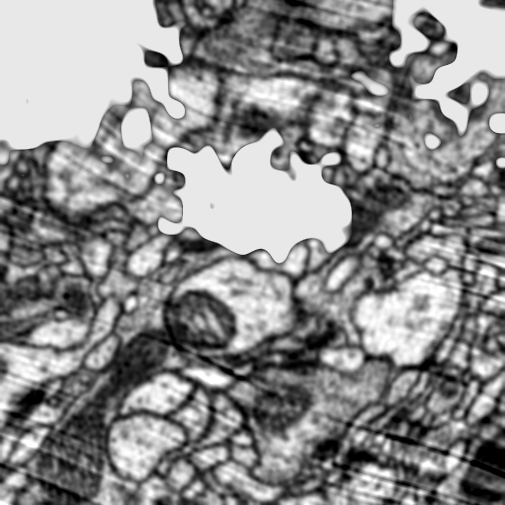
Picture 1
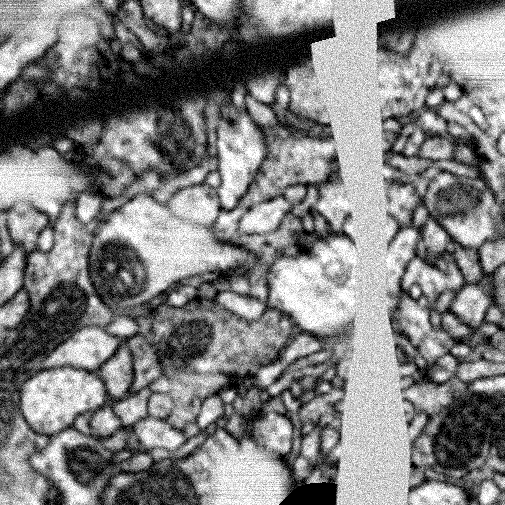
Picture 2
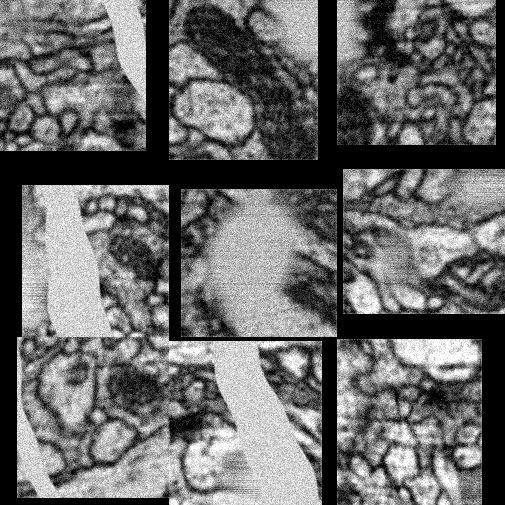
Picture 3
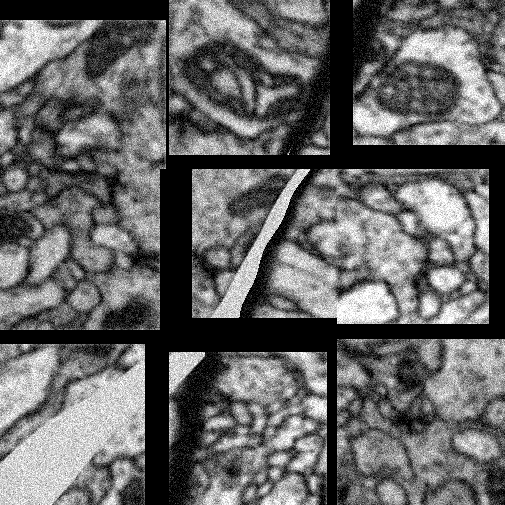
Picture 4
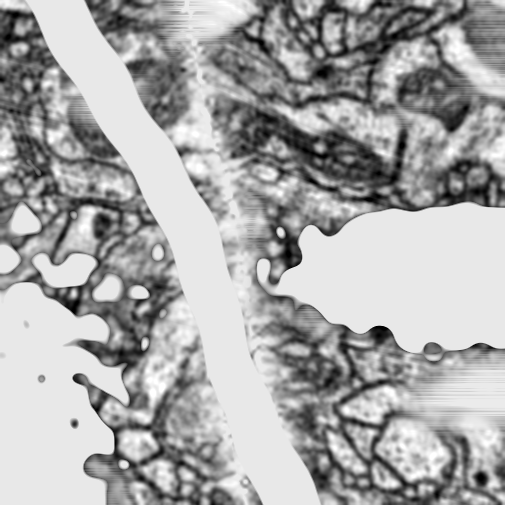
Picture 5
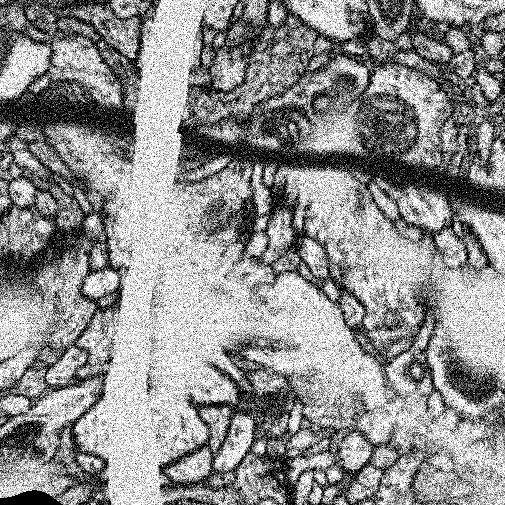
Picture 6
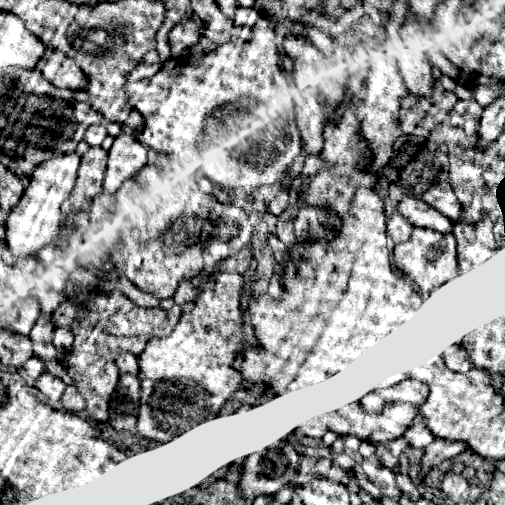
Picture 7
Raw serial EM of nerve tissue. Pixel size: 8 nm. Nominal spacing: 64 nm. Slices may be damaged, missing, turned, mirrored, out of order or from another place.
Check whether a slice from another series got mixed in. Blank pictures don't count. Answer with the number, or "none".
7

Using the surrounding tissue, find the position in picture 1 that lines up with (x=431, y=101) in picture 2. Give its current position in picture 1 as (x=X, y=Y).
(x=477, y=172)

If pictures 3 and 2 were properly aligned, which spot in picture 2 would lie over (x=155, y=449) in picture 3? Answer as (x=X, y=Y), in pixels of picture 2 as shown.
(x=154, y=220)

